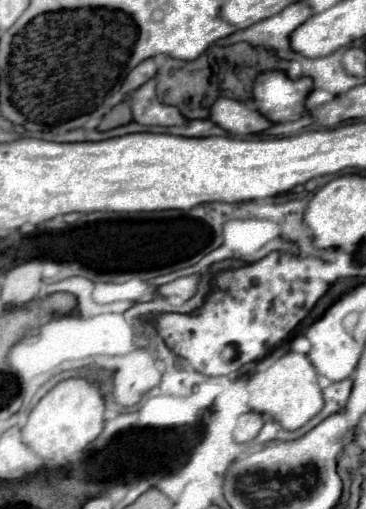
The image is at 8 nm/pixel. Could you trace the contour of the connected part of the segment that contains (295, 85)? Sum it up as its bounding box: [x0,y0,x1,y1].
[254,72,310,124]

